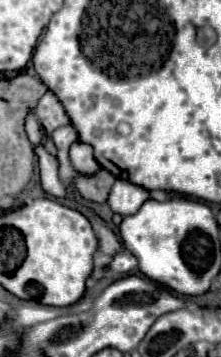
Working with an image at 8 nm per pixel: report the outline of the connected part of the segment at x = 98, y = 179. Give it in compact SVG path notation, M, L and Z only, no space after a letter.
M101 169L101 171L95 173L93 177L87 177L87 185L85 185L85 183L77 183L77 189L79 189L79 193L81 193L85 199L103 203L103 201L107 201L113 183L115 183L115 177L109 175L105 169Z

